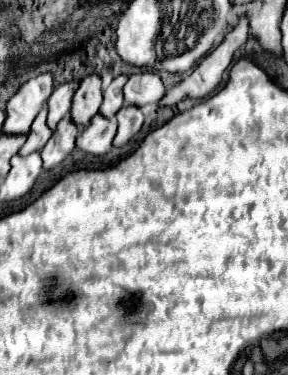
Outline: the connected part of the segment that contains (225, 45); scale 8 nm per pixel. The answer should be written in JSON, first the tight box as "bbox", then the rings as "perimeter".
{"bbox":[159,17,249,105],"perimeter":[[[241,17],[241,21],[235,25],[235,29],[231,33],[227,33],[227,37],[221,41],[221,45],[215,47],[187,79],[183,79],[179,85],[169,89],[165,93],[165,99],[159,103],[175,105],[187,97],[199,99],[199,97],[209,95],[221,83],[223,71],[231,65],[233,53],[247,41],[247,37],[249,37],[249,19]]]}

